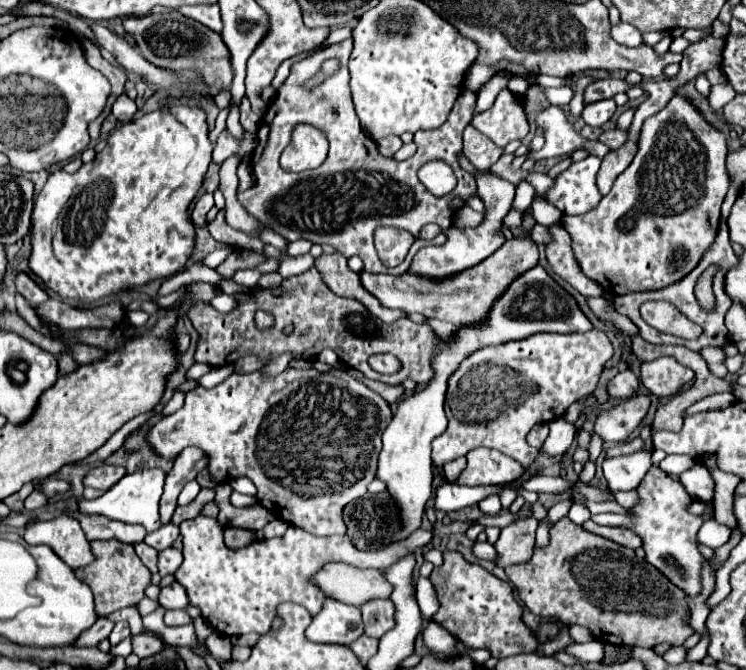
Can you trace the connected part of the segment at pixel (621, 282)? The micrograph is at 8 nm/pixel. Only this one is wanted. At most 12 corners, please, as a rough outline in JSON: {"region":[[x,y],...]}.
{"region":[[679,94],[589,214],[563,216],[609,294],[697,266],[725,136]]}

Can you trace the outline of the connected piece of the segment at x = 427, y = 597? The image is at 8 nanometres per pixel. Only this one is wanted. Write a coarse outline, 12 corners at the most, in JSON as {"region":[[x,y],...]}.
{"region":[[417,578],[417,602],[423,616],[439,608],[429,578]]}

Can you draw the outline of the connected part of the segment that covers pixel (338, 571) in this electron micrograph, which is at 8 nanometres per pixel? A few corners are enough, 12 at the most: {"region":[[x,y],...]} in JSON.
{"region":[[325,564],[313,578],[331,598],[361,606],[389,598],[381,570]]}

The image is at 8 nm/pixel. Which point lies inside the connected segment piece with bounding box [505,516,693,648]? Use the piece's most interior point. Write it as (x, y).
(579, 578)

